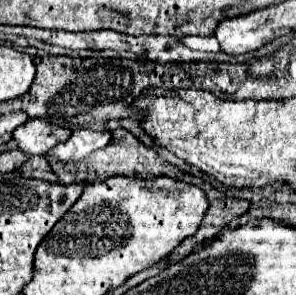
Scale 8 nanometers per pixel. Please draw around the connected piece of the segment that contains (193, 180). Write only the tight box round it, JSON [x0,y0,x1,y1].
[170,174,252,262]

